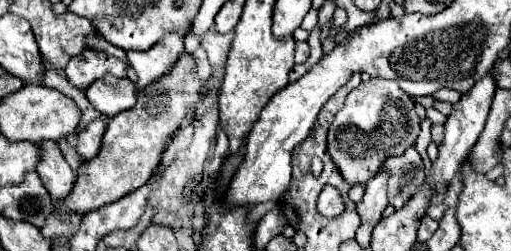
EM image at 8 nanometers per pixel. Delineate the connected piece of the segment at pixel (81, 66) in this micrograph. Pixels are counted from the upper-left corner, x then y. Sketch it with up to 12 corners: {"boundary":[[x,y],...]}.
{"boundary":[[87,48],[69,60],[65,76],[85,90],[111,72],[125,78],[129,62]]}

